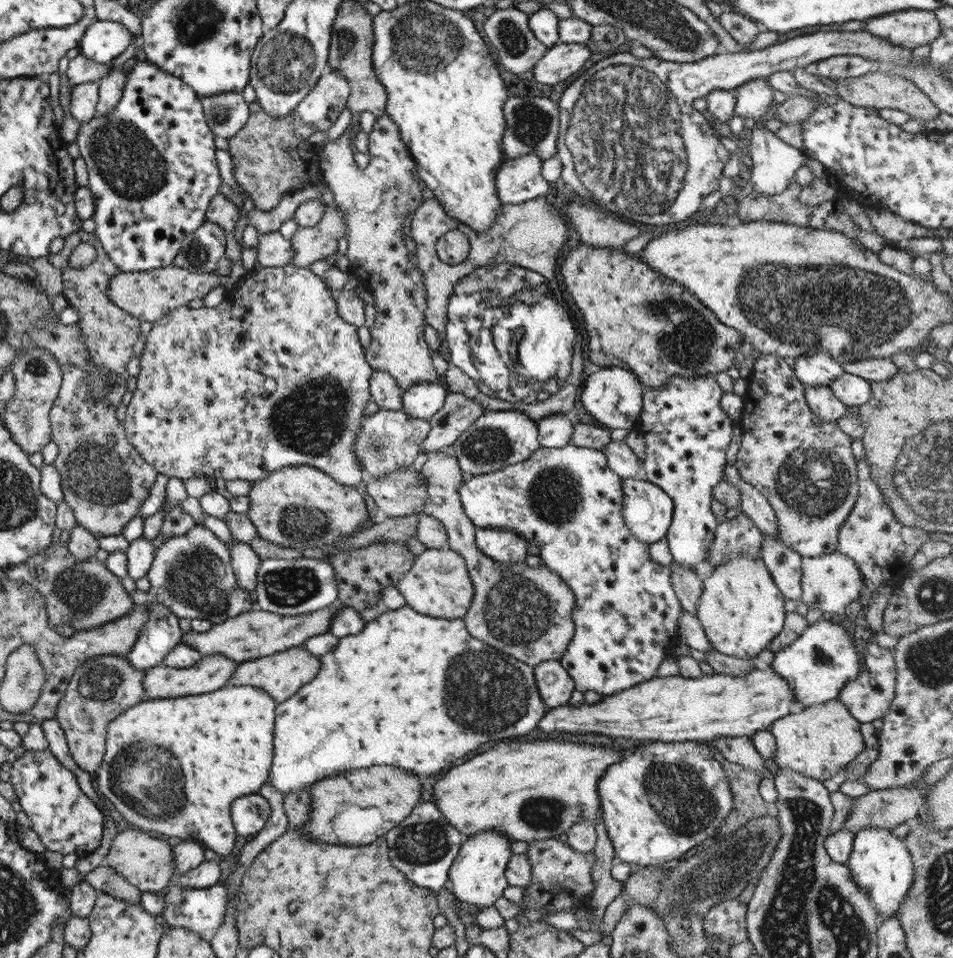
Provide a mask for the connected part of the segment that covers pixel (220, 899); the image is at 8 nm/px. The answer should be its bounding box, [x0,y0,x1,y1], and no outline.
[160,883,227,940]

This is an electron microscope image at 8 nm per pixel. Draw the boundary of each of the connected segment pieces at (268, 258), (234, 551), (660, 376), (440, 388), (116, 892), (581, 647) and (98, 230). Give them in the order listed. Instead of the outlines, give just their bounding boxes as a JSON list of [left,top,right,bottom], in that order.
[[257,231,293,267],[227,539,260,599],[560,243,743,387],[402,382,447,421],[84,864,140,902],[457,442,681,696],[74,59,221,272]]

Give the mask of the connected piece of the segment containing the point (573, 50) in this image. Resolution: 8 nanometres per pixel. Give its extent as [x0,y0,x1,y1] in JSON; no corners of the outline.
[532,42,592,88]

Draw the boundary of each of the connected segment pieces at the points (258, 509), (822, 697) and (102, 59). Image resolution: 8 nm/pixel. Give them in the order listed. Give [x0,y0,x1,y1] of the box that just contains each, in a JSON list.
[[246,466,367,550],[769,619,861,708],[78,21,133,64]]

